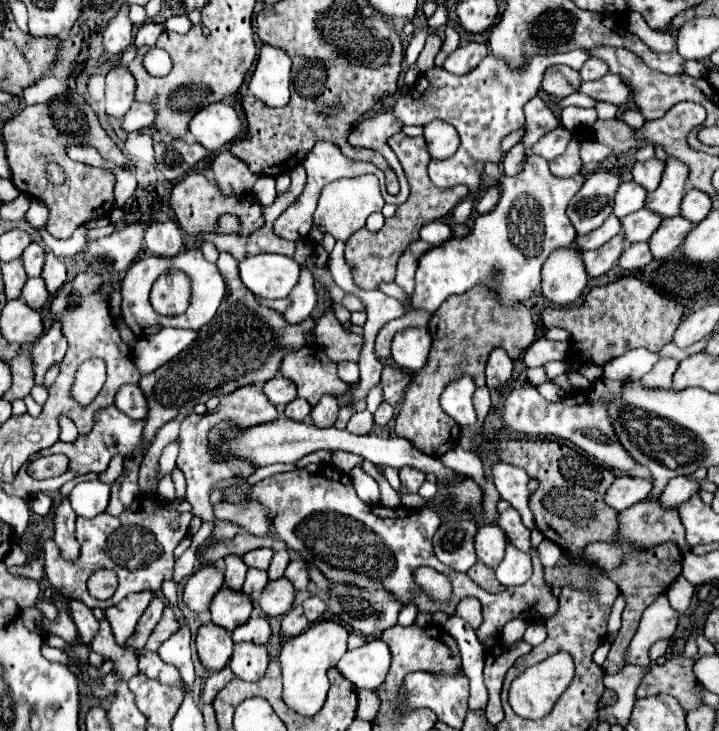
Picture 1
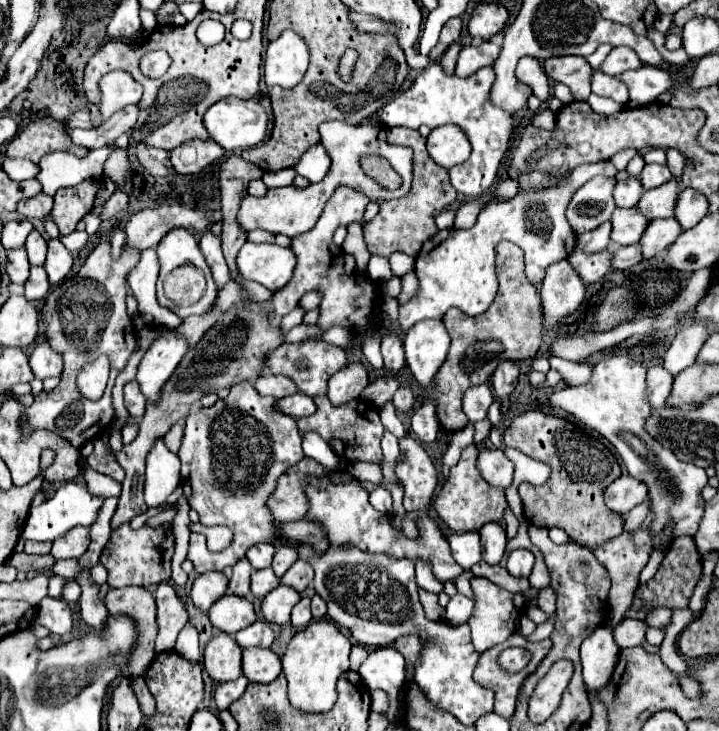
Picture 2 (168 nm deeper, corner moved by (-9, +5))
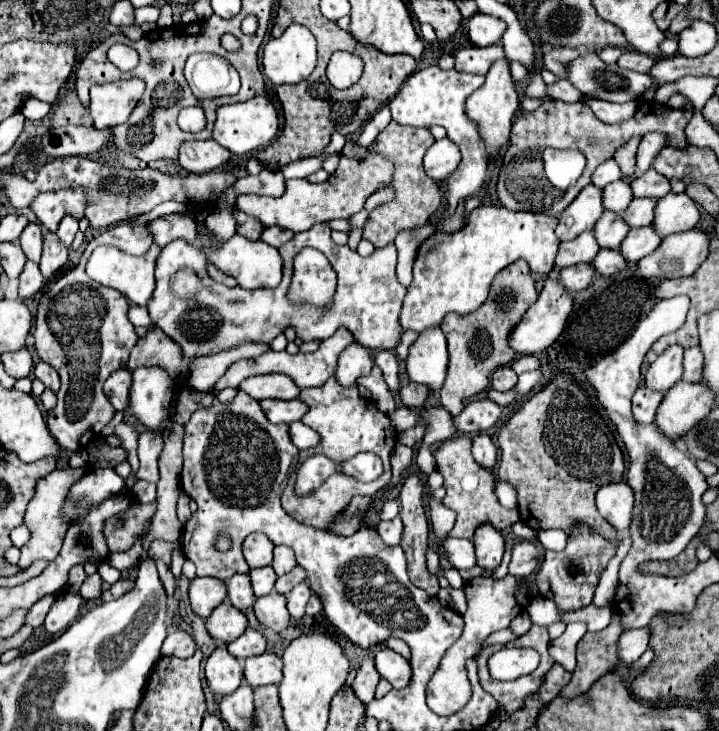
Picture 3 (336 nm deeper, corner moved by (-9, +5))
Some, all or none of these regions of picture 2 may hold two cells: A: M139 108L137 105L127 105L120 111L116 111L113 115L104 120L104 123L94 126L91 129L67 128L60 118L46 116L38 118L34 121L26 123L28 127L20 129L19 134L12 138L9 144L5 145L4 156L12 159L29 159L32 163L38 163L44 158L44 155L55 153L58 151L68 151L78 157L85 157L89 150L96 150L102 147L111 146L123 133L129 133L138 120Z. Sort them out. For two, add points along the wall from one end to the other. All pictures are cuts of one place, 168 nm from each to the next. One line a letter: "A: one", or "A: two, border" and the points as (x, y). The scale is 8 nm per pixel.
A: two, border (68, 128), (66, 131), (69, 139), (78, 146), (88, 150)

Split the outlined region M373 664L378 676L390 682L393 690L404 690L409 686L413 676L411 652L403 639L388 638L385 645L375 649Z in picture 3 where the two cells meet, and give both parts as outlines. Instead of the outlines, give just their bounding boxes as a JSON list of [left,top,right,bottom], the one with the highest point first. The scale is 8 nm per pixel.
[[385,637,411,661],[373,645,413,690]]

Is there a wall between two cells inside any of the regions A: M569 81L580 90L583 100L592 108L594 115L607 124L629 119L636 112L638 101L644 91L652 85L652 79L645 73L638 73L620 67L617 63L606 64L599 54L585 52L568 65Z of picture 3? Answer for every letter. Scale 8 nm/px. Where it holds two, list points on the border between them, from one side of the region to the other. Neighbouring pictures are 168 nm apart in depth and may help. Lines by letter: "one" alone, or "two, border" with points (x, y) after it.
A: two, border (584, 97), (602, 98), (612, 102), (625, 102), (633, 99), (637, 101)

